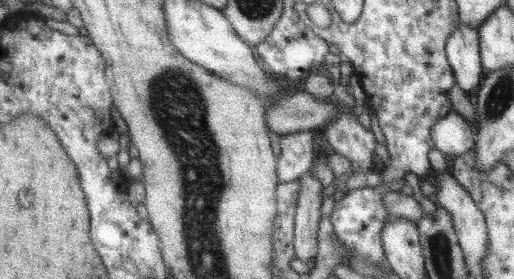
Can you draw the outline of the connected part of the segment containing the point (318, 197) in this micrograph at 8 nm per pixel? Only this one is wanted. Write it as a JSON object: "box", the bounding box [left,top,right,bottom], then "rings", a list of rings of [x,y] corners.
{"box":[293,170,323,261],"rings":[[[312,170],[302,174],[298,180],[302,186],[300,186],[300,198],[298,198],[298,209],[295,217],[293,245],[297,259],[308,261],[317,257],[323,185]]]}

